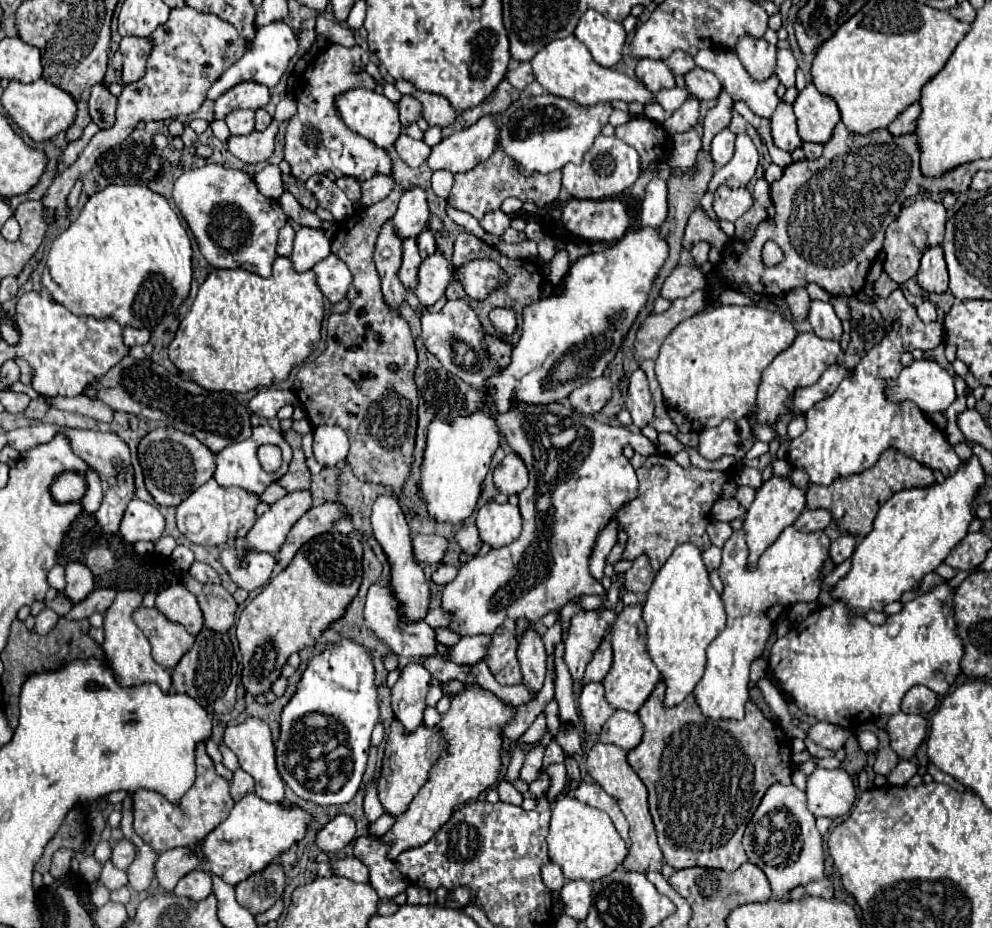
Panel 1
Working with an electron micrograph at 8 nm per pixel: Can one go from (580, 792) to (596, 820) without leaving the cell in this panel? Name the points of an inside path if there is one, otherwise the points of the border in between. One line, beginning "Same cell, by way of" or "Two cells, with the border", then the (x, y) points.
Two cells, with the border (572, 794), (581, 803), (587, 803), (587, 805), (591, 805), (595, 809), (605, 811), (611, 817), (617, 833), (623, 838), (628, 848)

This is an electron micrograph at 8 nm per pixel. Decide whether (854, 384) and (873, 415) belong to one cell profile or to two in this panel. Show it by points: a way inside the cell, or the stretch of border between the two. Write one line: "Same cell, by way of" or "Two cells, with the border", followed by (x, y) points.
Same cell, by way of (858, 401)

